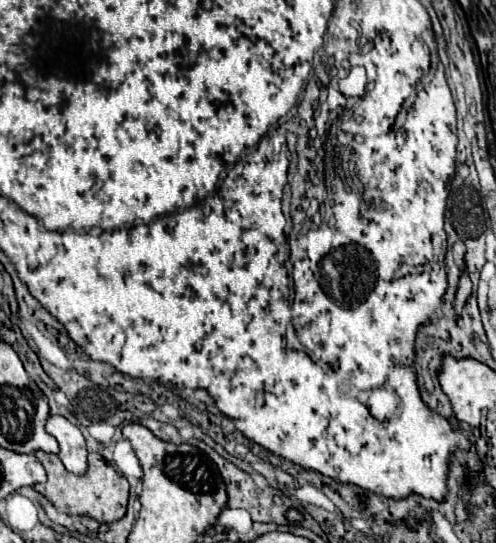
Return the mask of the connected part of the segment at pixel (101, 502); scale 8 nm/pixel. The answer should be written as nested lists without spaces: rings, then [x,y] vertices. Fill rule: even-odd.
[[[37,450],[37,460],[45,466],[49,480],[45,484],[37,484],[35,490],[41,492],[59,512],[67,514],[85,514],[99,522],[115,522],[125,516],[127,510],[127,498],[129,498],[129,484],[127,480],[115,472],[101,454],[89,454],[89,468],[81,476],[73,476],[71,472],[65,472],[65,466],[55,454],[47,454]]]

